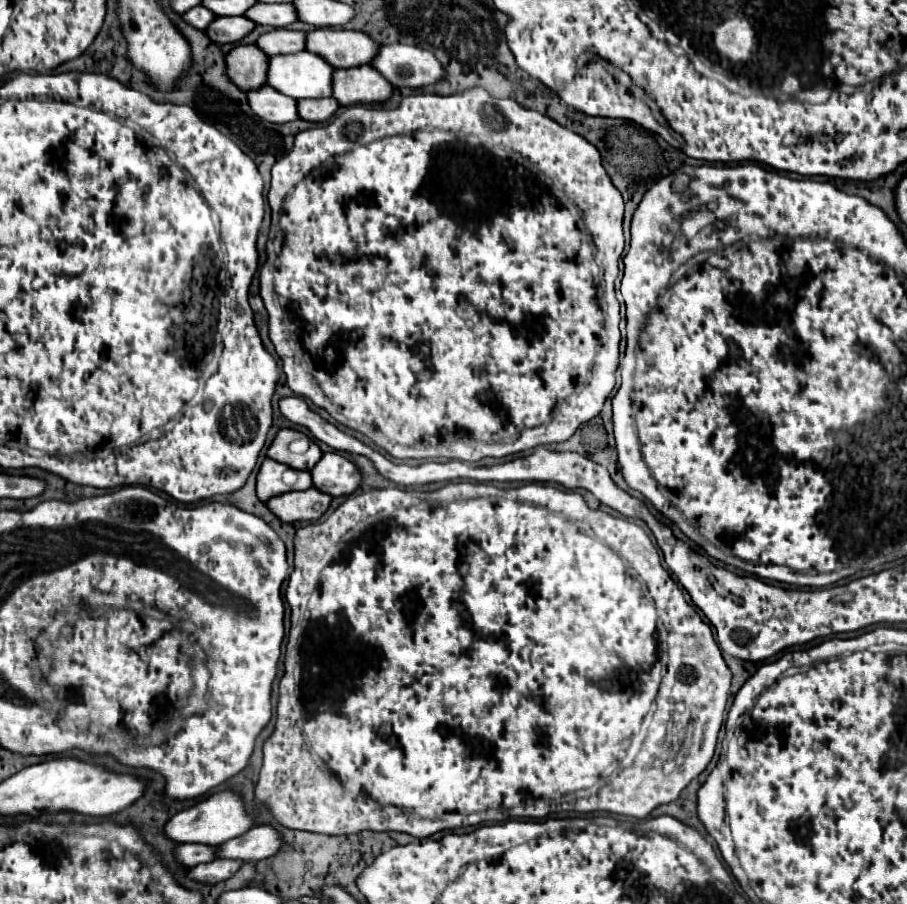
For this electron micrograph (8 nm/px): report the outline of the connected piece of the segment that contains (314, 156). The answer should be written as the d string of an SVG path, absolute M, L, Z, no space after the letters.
M471 88L465 92L453 94L453 96L413 94L413 96L403 98L401 106L395 110L371 108L371 106L349 106L333 122L299 132L295 136L293 150L273 166L271 174L273 174L273 180L271 180L271 190L269 190L267 198L269 198L269 204L273 210L273 226L275 226L273 240L275 240L275 234L277 236L281 234L281 250L279 248L275 250L277 258L271 268L271 276L273 276L271 282L267 282L267 278L263 280L263 300L265 300L265 308L269 312L269 338L277 350L279 358L283 360L283 372L287 376L287 384L295 394L305 396L305 398L313 400L317 406L327 408L341 424L355 428L393 458L439 458L439 456L444 456L449 460L457 459L465 462L479 462L481 458L485 457L501 458L507 454L531 450L539 444L563 442L565 438L571 438L573 432L583 422L589 422L593 416L597 416L601 412L605 398L609 396L609 392L615 386L615 372L619 366L619 302L615 296L613 282L617 278L617 262L621 258L625 245L623 235L624 200L623 196L619 194L619 190L611 184L611 178L607 176L607 172L601 164L601 156L599 156L597 148L591 142L587 142L583 136L557 124L555 120L551 120L545 114L519 106L515 100L493 98L481 88Z

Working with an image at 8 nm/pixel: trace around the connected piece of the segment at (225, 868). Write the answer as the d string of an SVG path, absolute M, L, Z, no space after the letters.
M217 858L213 862L207 862L207 864L199 864L195 866L189 876L197 882L207 882L207 884L217 884L221 880L227 880L231 878L239 868L243 866L243 862L233 862L233 860L227 860L227 858Z

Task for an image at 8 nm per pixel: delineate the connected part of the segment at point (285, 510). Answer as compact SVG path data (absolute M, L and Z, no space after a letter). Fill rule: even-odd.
M315 486L305 492L285 492L281 496L275 496L267 502L273 514L277 514L283 522L295 522L295 520L317 520L331 504L331 496L317 490Z

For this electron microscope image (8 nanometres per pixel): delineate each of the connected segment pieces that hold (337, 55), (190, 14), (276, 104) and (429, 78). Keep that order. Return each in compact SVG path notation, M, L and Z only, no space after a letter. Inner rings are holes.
M317 28L313 32L307 32L307 50L319 54L335 68L369 64L369 58L377 54L377 46L381 44L355 30Z
M195 6L193 10L187 10L183 14L183 20L199 30L205 30L205 26L209 26L209 22L213 22L213 18L217 18L217 16L213 16L211 10L205 10L205 6Z
M271 86L251 90L251 92L247 92L247 98L249 98L251 110L267 122L285 124L285 122L299 120L297 100L281 94L279 90L273 90Z
M381 46L371 66L375 66L397 88L421 88L445 80L445 68L441 62L437 62L429 50L421 50L419 46Z

